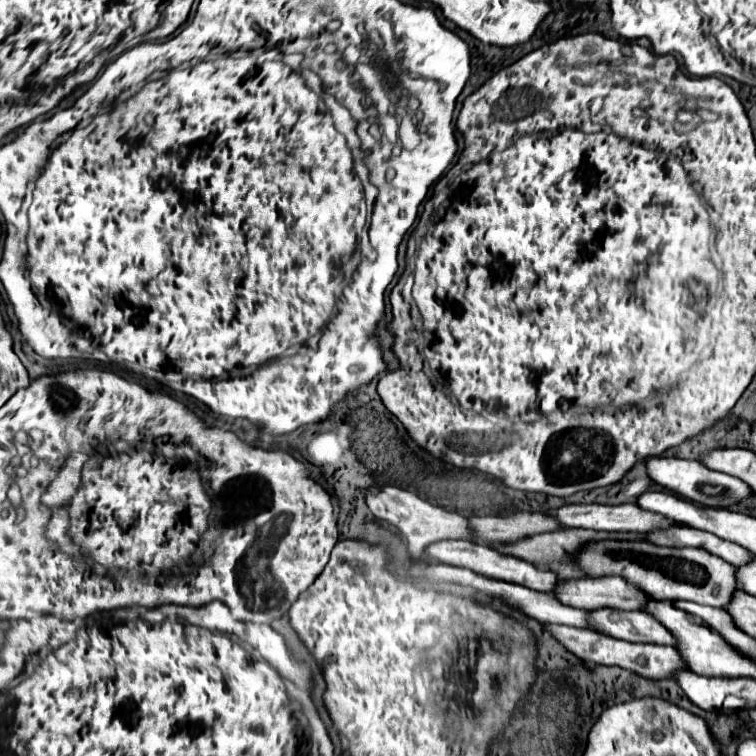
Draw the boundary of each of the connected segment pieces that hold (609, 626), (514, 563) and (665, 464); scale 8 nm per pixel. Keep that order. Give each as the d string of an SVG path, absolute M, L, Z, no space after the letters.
M601 608L593 610L593 624L599 632L627 640L627 642L647 642L647 644L663 644L675 646L677 640L673 634L651 614L643 610L619 610L619 608Z
M443 540L443 542L435 542L435 544L427 546L427 554L429 554L429 558L439 560L443 564L469 568L469 570L479 572L487 578L519 584L519 586L539 590L539 592L547 592L547 594L551 594L555 590L555 586L559 584L559 576L553 570L539 570L539 568L535 568L533 564L529 564L525 560L519 560L515 556L499 554L499 552L495 552L495 550L491 550L489 546L483 546L483 544L473 544L473 542L465 542L465 540Z
M651 458L647 462L647 472L657 484L669 488L671 492L675 492L695 504L707 506L707 508L731 508L731 506L741 504L743 500L747 500L753 494L753 490L743 480L717 472L717 470L709 470L707 466L703 466L701 462L695 462L695 460Z

